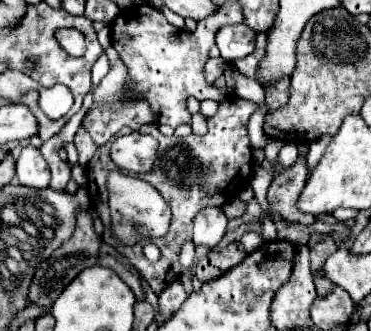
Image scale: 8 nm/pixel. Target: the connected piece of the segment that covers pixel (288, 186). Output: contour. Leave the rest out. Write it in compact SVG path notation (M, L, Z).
M298 159L294 167L290 169L280 169L276 179L272 181L270 189L268 189L268 203L270 207L274 207L276 211L280 211L280 215L286 221L296 221L302 225L312 225L316 219L312 213L304 213L296 207L296 199L300 189L306 183L306 159Z

